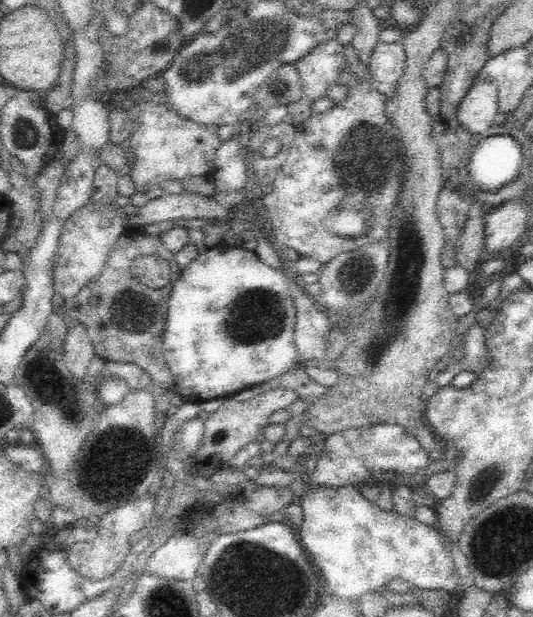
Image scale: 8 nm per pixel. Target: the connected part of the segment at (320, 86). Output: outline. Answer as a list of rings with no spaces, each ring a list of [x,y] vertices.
[[[336,38],[320,43],[293,65],[297,68],[303,86],[301,99],[288,105],[293,125],[297,126],[313,114],[311,105],[325,97],[331,85],[337,84],[341,71],[347,71],[348,63],[343,45]]]

